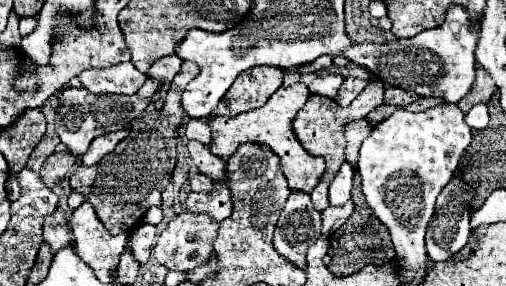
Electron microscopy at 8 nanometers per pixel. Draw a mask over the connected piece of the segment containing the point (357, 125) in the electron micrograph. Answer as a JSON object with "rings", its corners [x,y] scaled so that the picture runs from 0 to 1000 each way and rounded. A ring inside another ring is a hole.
{"rings":[[[709,416],[709,423],[698,423],[694,437],[686,437],[682,451],[682,479],[686,479],[686,570],[706,591],[706,563],[698,563],[698,549],[709,542],[709,514],[717,500],[717,486],[737,458],[737,444],[721,423],[721,416]]]}

